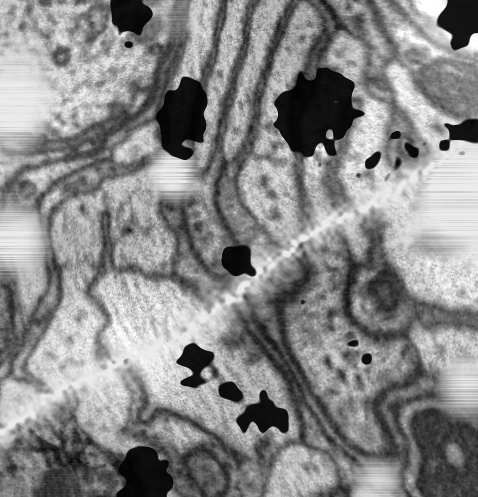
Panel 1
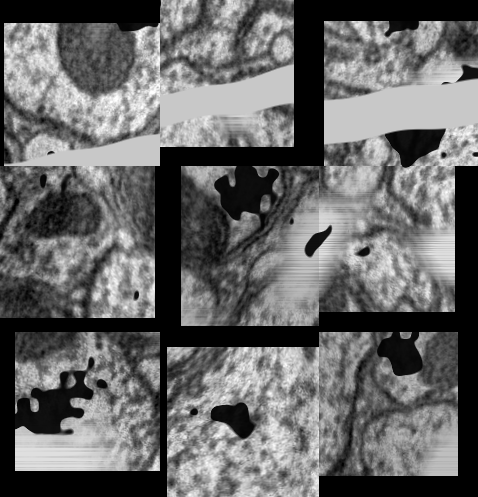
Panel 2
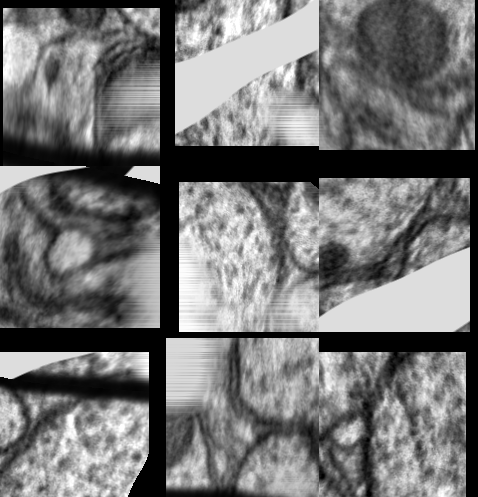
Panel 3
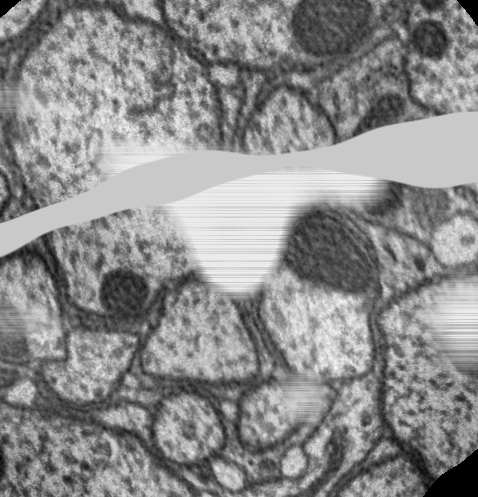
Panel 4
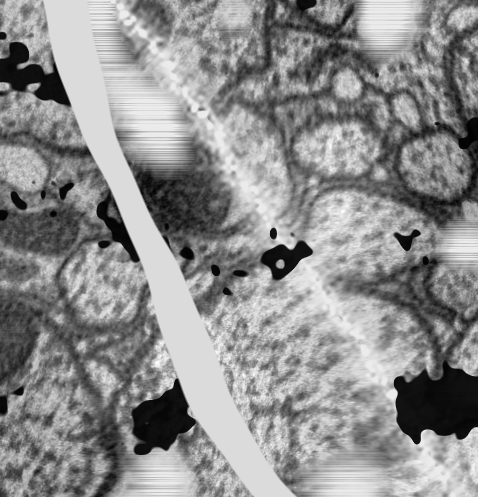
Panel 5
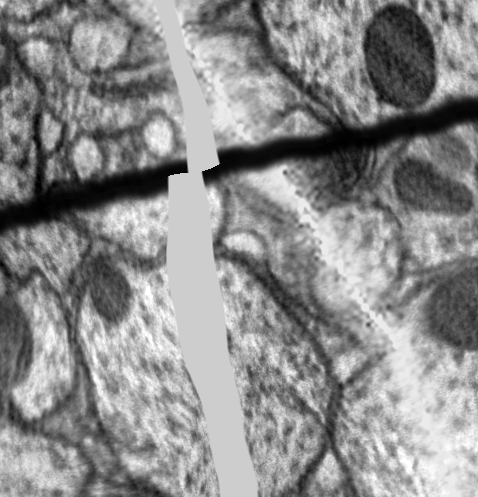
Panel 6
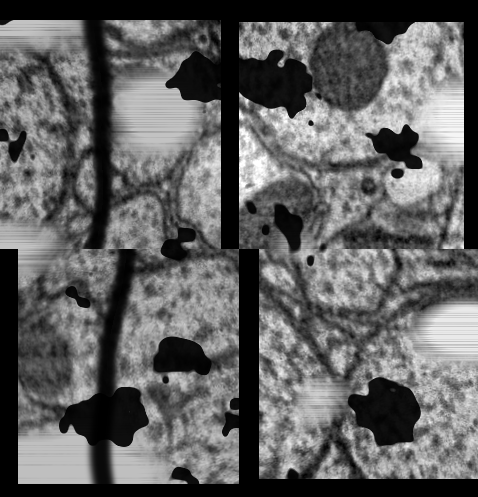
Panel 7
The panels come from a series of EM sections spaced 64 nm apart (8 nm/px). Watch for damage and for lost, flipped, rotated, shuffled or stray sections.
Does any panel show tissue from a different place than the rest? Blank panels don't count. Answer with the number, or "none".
1

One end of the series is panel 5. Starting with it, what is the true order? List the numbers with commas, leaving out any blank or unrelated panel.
5, 7, 3, 4, 6, 2

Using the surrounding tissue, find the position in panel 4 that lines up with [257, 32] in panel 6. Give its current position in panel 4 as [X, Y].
[385, 431]

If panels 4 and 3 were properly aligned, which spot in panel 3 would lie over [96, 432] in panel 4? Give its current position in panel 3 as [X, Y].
[89, 405]

